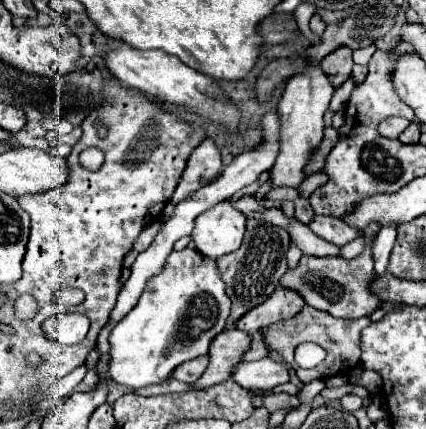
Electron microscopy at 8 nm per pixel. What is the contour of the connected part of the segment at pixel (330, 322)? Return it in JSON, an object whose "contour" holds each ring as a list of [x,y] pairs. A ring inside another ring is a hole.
{"contour":[[[303,306],[303,310],[283,322],[277,322],[277,324],[271,324],[267,328],[261,328],[261,336],[265,340],[265,346],[269,352],[277,352],[283,362],[287,362],[289,366],[293,366],[295,374],[299,376],[301,382],[311,382],[315,378],[329,378],[329,376],[347,376],[349,370],[357,368],[361,364],[361,346],[359,346],[359,334],[365,326],[371,324],[371,318],[369,316],[363,316],[363,318],[357,318],[357,320],[345,320],[345,318],[335,318],[323,310],[315,310],[311,306]],[[301,342],[315,342],[319,344],[327,356],[325,360],[315,366],[315,368],[301,368],[295,364],[293,360],[293,352],[295,348],[301,344]]]}

